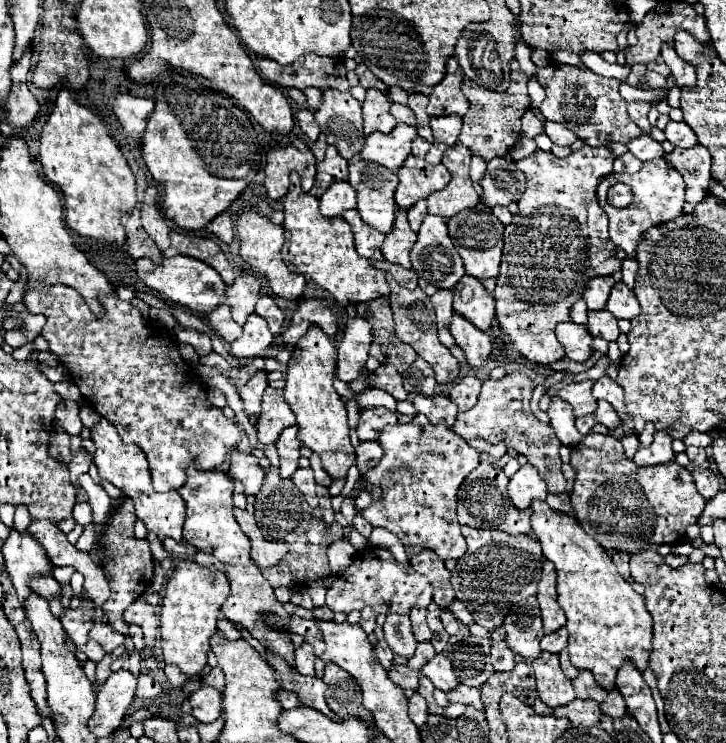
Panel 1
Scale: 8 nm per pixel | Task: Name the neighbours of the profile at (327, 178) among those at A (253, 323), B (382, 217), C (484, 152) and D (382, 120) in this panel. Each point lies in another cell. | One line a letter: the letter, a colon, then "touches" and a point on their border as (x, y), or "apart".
A: apart
B: touches (348, 170)
C: apart
D: apart

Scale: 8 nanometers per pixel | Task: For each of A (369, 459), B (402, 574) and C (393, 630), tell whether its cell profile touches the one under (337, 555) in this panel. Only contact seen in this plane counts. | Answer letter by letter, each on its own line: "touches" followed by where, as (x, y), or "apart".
A: apart
B: touches (348, 565)
C: apart

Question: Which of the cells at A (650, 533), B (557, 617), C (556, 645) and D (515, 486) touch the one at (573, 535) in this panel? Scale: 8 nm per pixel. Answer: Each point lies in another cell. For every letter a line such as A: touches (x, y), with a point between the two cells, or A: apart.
A: touches (589, 533)
B: touches (557, 598)
C: touches (568, 636)
D: touches (536, 499)

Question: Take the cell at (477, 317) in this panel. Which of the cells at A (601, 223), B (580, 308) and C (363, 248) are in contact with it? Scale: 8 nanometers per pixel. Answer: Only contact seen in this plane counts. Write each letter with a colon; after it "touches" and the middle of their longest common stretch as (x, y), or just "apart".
A: touches (495, 304)
B: apart
C: apart

